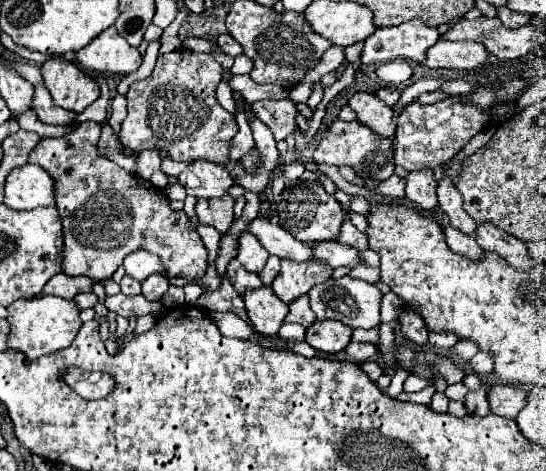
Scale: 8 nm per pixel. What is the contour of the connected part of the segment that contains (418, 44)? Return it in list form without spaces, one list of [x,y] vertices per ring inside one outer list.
[[[411,20],[393,28],[377,28],[373,36],[369,36],[365,40],[363,46],[363,54],[361,54],[361,62],[363,64],[383,64],[389,60],[413,60],[413,62],[425,62],[425,54],[427,50],[439,40],[439,32],[437,28],[429,28],[425,26],[421,20]]]

